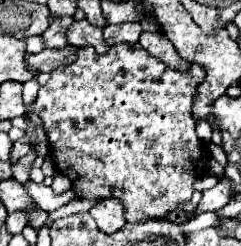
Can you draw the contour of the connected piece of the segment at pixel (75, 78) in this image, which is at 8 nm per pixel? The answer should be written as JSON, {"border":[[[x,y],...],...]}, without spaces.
{"border":[[[121,43],[121,45],[113,45],[105,55],[97,55],[97,51],[93,51],[93,47],[79,47],[75,51],[77,59],[69,65],[61,65],[57,69],[53,69],[49,81],[39,89],[37,93],[37,101],[33,103],[33,111],[41,117],[43,125],[45,125],[45,131],[47,131],[47,139],[49,139],[49,149],[51,149],[51,155],[53,155],[53,161],[55,161],[55,167],[59,173],[67,175],[73,183],[73,189],[77,191],[79,197],[85,197],[85,199],[101,199],[101,197],[115,197],[123,203],[125,207],[125,219],[129,223],[143,223],[147,219],[163,219],[167,211],[173,211],[179,207],[181,201],[187,201],[191,199],[193,195],[193,183],[197,177],[203,175],[203,170],[208,164],[203,163],[207,155],[207,147],[202,143],[199,144],[201,153],[198,150],[198,145],[195,143],[197,136],[195,135],[195,122],[192,117],[191,107],[194,100],[195,89],[197,85],[201,85],[205,81],[205,71],[201,65],[197,63],[191,63],[191,69],[189,71],[177,71],[177,69],[171,69],[169,65],[165,65],[161,59],[149,55],[139,43],[131,45],[131,43]]]}

